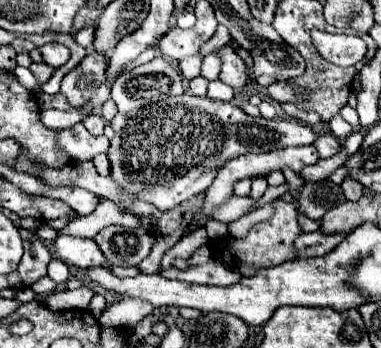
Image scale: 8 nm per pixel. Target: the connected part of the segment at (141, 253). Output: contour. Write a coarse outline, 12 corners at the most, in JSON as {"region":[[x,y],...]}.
{"region":[[104,227],[94,241],[112,265],[138,265],[156,243],[142,227]]}

